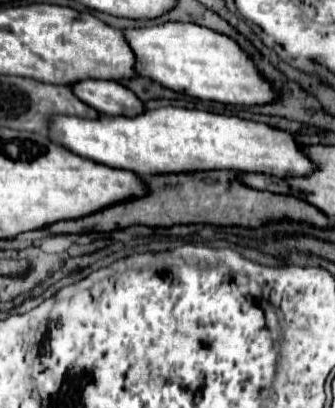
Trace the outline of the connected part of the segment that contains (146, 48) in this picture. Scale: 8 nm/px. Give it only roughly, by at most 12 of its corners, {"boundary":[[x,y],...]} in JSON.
{"boundary":[[195,23],[123,29],[135,73],[225,105],[275,91],[227,35]]}

